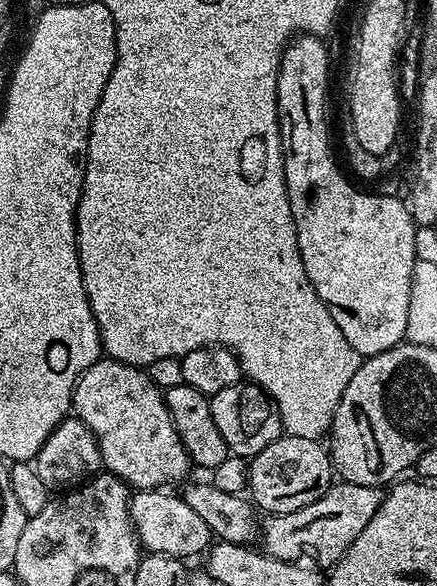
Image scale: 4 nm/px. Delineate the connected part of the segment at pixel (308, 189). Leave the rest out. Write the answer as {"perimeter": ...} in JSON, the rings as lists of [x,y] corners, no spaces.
{"perimeter":[[[299,35],[287,45],[282,52],[282,62],[278,68],[278,130],[282,136],[282,158],[284,159],[284,175],[286,176],[286,190],[288,191],[288,203],[292,207],[292,219],[296,223],[296,235],[298,236],[298,250],[304,263],[304,271],[320,299],[328,307],[332,319],[336,319],[336,327],[344,331],[344,339],[352,343],[352,347],[358,353],[359,358],[375,357],[384,351],[388,351],[393,345],[403,344],[406,328],[408,327],[408,295],[412,295],[412,275],[414,274],[414,232],[416,226],[406,209],[405,200],[394,197],[377,197],[374,193],[365,193],[357,184],[350,185],[351,178],[338,170],[334,162],[334,149],[330,146],[330,125],[326,122],[326,88],[330,85],[330,57],[326,54],[326,45],[321,36]]]}

